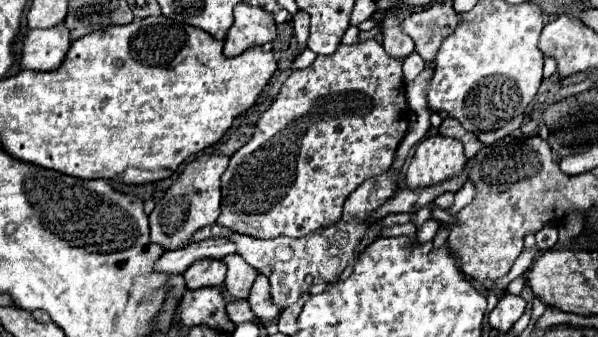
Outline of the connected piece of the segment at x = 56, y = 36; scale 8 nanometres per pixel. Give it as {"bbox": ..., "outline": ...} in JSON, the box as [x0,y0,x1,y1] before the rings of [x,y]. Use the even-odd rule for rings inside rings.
{"bbox":[20,24,70,70],"outline":[[[64,24],[44,30],[30,30],[24,38],[20,64],[26,70],[56,70],[64,62],[70,44],[70,30]]]}

